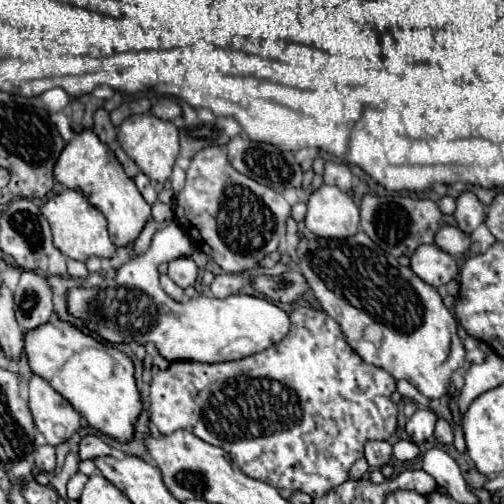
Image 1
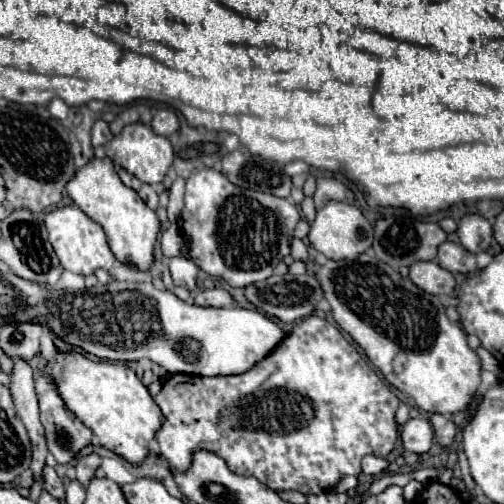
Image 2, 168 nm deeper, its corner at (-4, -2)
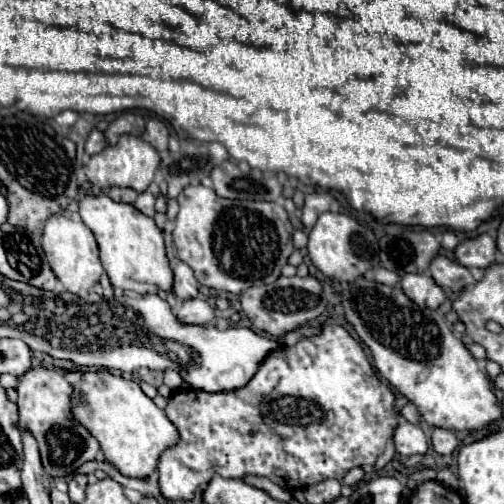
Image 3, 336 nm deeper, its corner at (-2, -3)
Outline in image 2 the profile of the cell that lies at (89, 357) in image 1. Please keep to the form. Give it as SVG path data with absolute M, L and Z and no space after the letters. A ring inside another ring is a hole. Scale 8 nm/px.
M57 352L57 360L49 362L45 370L53 374L67 408L97 436L99 446L115 452L129 464L141 464L147 458L149 444L165 418L131 368L121 362L89 360L79 352Z

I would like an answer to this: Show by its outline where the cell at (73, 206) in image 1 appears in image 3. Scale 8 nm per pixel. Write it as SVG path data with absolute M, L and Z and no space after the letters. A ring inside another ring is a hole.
M51 215L51 219L47 219L43 229L43 249L53 273L71 293L91 289L103 275L99 245L95 241L95 235L83 221L73 221L65 215Z

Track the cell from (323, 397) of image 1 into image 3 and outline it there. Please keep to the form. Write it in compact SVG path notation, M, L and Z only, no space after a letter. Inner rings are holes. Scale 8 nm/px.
M321 325L321 333L317 333L317 335L311 335L311 337L303 337L303 339L299 339L299 343L295 343L295 345L293 345L293 347L285 347L285 345L283 345L283 347L279 347L279 349L277 349L277 351L273 351L273 353L271 353L271 355L267 355L267 359L265 359L265 361L263 361L263 363L261 363L261 367L259 367L259 371L257 371L257 373L255 373L255 375L253 375L253 379L251 379L251 381L249 381L249 383L247 383L247 385L245 385L245 387L241 387L241 389L235 389L235 391L227 391L227 393L205 393L205 391L201 391L201 389L177 389L177 391L175 391L175 393L173 393L173 395L171 395L171 397L169 397L169 403L167 403L167 407L165 407L165 413L167 413L167 417L169 417L169 421L171 421L171 423L173 423L173 425L175 425L175 427L177 427L177 431L179 431L179 441L177 441L177 443L175 443L175 445L173 445L173 447L169 447L169 449L167 449L167 451L163 451L163 455L161 455L161 459L159 459L159 467L157 467L157 469L159 469L159 485L161 485L161 493L163 493L163 497L167 497L167 499L171 499L171 501L177 501L177 499L193 499L193 495L195 495L195 491L197 491L197 489L199 489L199 487L201 487L201 485L207 485L207 483L209 483L209 479L211 479L211 477L213 477L213 475L215 475L215 473L221 473L221 477L245 477L245 473L243 473L243 471L229 471L229 469L245 469L245 471L247 471L247 475L263 475L263 477L267 477L267 479L271 479L271 481L273 481L273 483L277 483L277 485L281 485L281 487L283 487L283 489L289 489L289 491L293 491L293 489L305 489L305 487L311 487L311 485L315 485L315 483L321 483L321 481L325 481L325 479L337 479L337 481L341 481L341 479L343 479L343 477L345 477L345 475L347 475L347 471L349 471L349 469L353 469L353 467L361 467L361 465L371 465L371 463L375 463L375 461L377 461L377 457L379 457L379 455L381 455L381 453L383 453L383 451L385 451L385 445L387 445L387 439L389 439L389 437L391 437L391 435L393 435L393 429L395 429L395 427L397 427L397 415L395 415L395 413L393 413L393 401L395 401L395 395L393 395L393 393L391 393L391 389L389 389L389 387L387 387L387 385L383 385L383 383L381 383L381 381L379 381L379 377L377 377L377 375L375 375L375 371L373 371L373 367L371 367L371 365L369 365L369 361L367 361L367 357L365 357L365 351L363 351L363 347L361 347L361 345L359 345L359 343L357 343L357 341L355 341L355 339L353 339L353 337L351 337L351 335L349 335L349 333L347 333L347 331L345 331L345 329L343 329L343 327L327 327L327 325ZM263 395L267 395L267 397L265 397L265 405L263 405L263 417L261 417L261 411L259 411L259 405L261 405L261 399L263 399Z

